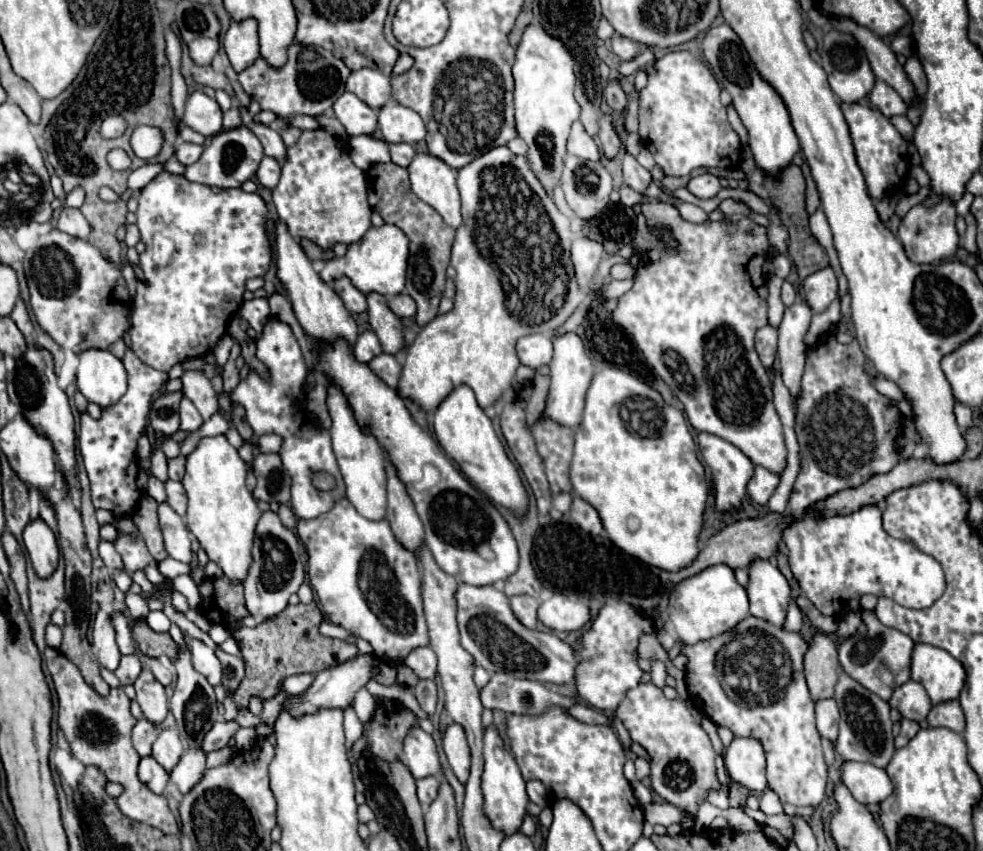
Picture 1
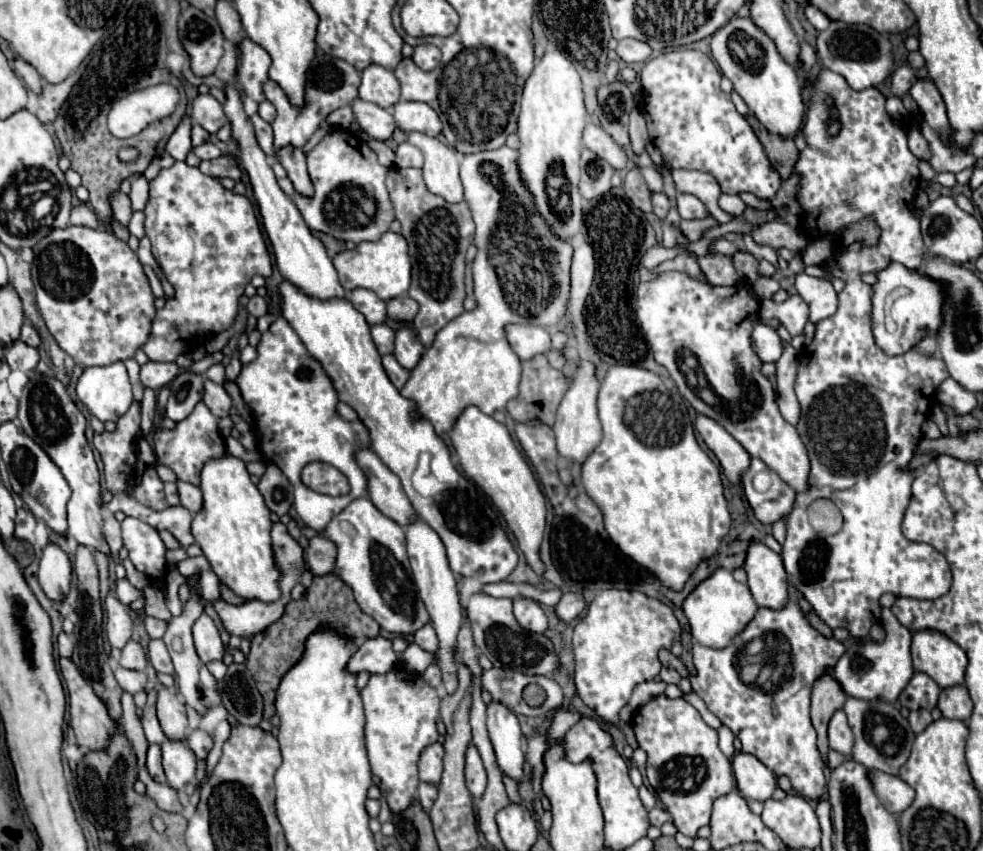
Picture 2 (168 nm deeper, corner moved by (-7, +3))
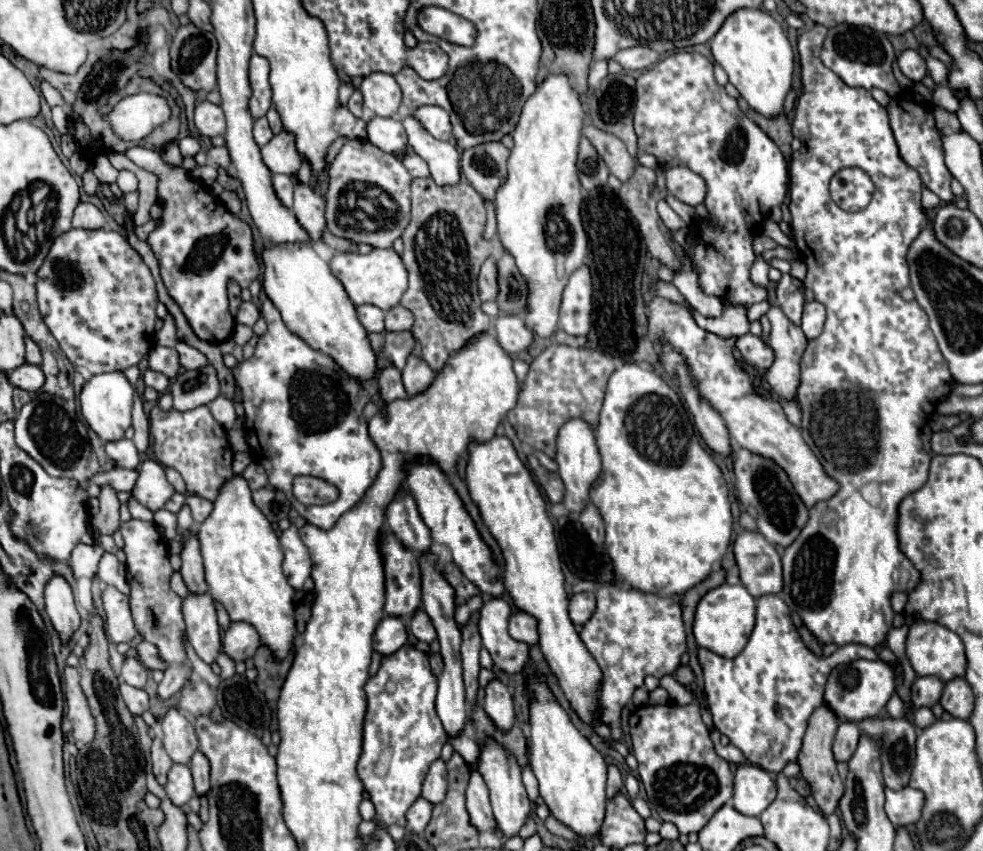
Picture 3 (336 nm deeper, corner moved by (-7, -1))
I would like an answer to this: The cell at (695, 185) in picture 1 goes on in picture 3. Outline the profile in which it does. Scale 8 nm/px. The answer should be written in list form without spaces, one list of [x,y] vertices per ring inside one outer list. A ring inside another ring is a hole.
[[[672,167],[666,171],[666,187],[668,193],[676,199],[696,207],[706,199],[706,183],[704,179],[690,171],[688,167]]]

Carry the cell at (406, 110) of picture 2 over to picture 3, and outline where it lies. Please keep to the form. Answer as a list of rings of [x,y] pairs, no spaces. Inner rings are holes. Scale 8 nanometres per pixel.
[[[418,107],[412,113],[420,125],[436,139],[442,141],[450,141],[452,139],[452,127],[450,127],[450,117],[446,115],[446,111],[442,111],[440,107]]]

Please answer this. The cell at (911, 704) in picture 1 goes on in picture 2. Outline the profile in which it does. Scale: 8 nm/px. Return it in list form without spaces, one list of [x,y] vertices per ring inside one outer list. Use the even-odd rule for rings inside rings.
[[[914,673],[910,683],[900,693],[898,701],[908,709],[934,709],[940,695],[938,683],[926,673]]]

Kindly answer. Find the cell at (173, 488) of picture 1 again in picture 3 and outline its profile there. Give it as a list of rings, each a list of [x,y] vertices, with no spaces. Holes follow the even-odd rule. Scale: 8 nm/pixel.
[[[188,495],[186,497],[186,505],[190,507],[192,517],[194,517],[196,523],[202,523],[210,515],[210,511],[212,511],[212,503],[208,499],[198,497],[198,495]]]

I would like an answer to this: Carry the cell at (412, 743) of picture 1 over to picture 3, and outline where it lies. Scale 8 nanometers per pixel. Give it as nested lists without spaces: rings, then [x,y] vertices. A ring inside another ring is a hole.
[[[436,759],[424,779],[422,785],[422,797],[430,803],[440,803],[446,795],[446,763],[442,759]]]

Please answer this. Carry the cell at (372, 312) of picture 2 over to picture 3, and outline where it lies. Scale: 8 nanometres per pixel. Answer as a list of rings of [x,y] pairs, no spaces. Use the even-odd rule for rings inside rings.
[[[358,305],[360,323],[366,327],[368,333],[382,333],[384,331],[384,311],[376,305]]]

